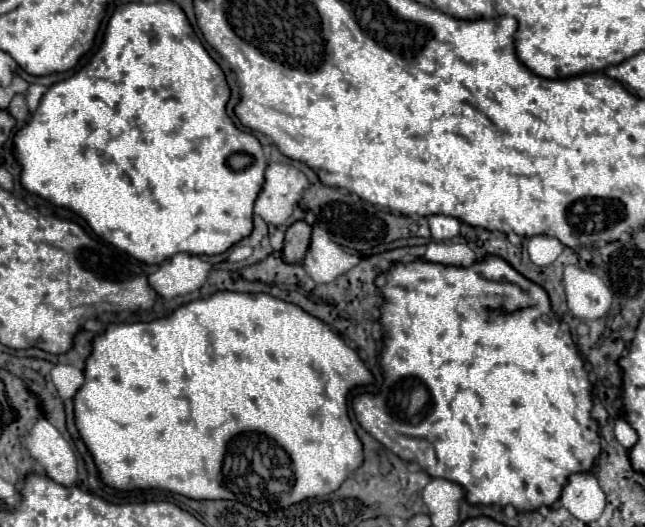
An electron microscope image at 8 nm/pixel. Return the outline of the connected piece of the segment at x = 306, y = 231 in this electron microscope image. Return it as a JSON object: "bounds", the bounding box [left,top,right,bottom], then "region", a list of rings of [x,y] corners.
{"bounds":[282,221,312,263],"region":[[[296,221],[286,229],[286,239],[284,239],[284,249],[282,257],[288,263],[300,263],[306,255],[306,249],[310,247],[310,237],[312,237],[312,225],[306,221]]]}

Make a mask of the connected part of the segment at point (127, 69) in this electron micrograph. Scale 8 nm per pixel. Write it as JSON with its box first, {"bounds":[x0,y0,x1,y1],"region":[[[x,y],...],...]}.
{"bounds":[14,1,266,265],"region":[[[172,1],[160,3],[128,3],[120,5],[108,21],[102,47],[92,57],[92,61],[82,67],[76,75],[66,81],[52,85],[42,97],[34,117],[26,123],[22,131],[14,137],[14,155],[22,167],[22,185],[56,207],[66,207],[76,211],[80,217],[88,221],[92,231],[104,239],[106,243],[126,251],[134,259],[158,265],[170,259],[176,253],[190,255],[218,255],[228,251],[234,243],[248,237],[252,233],[252,207],[264,185],[266,173],[266,157],[262,153],[260,141],[246,131],[240,131],[234,121],[226,113],[226,103],[230,101],[230,87],[226,83],[226,75],[220,65],[208,55],[204,45],[196,39],[194,29],[188,23],[182,7]]]}

